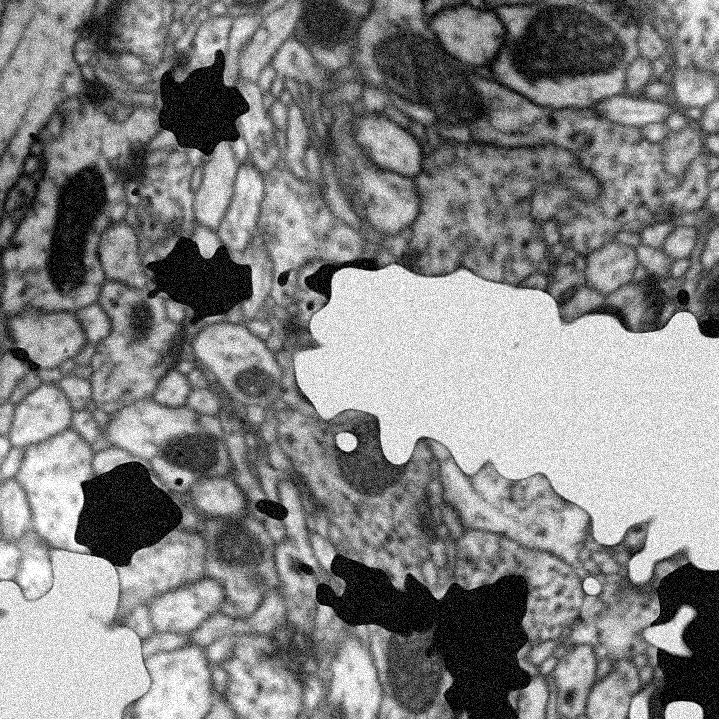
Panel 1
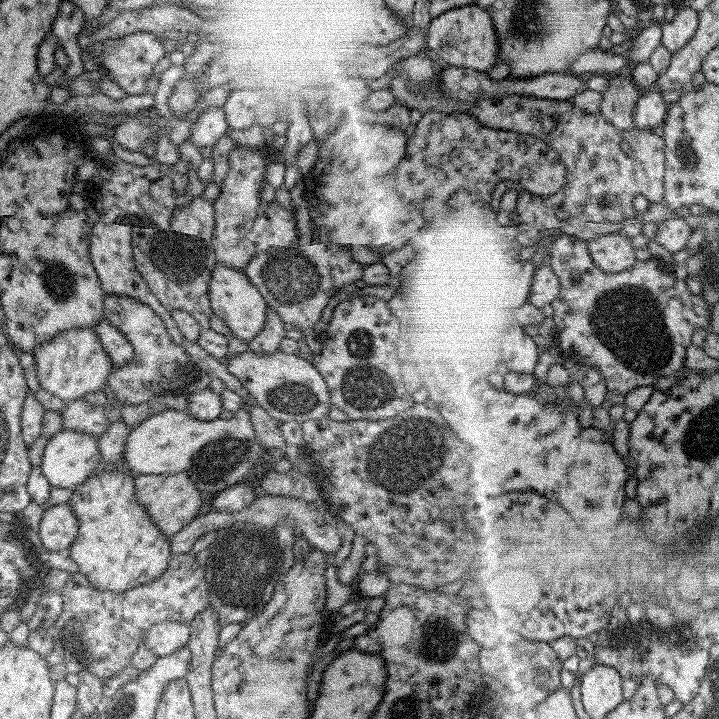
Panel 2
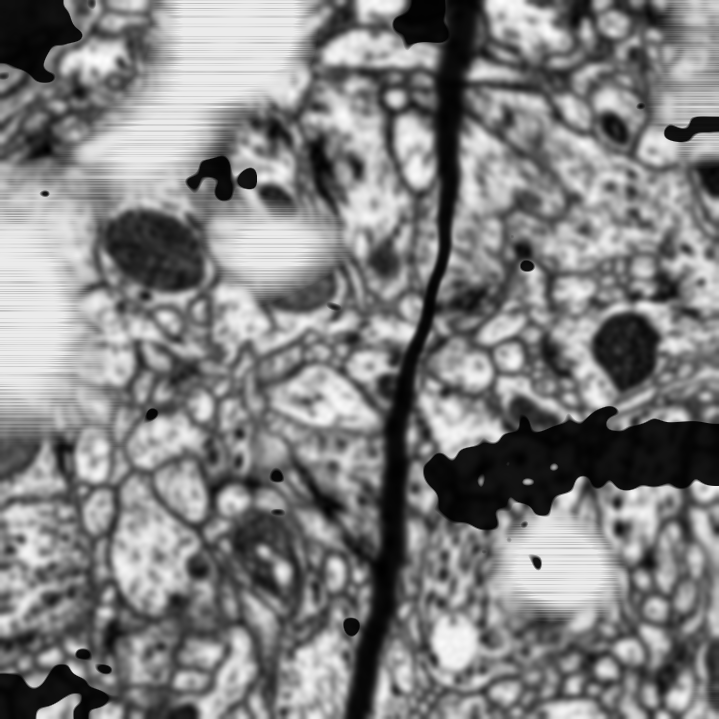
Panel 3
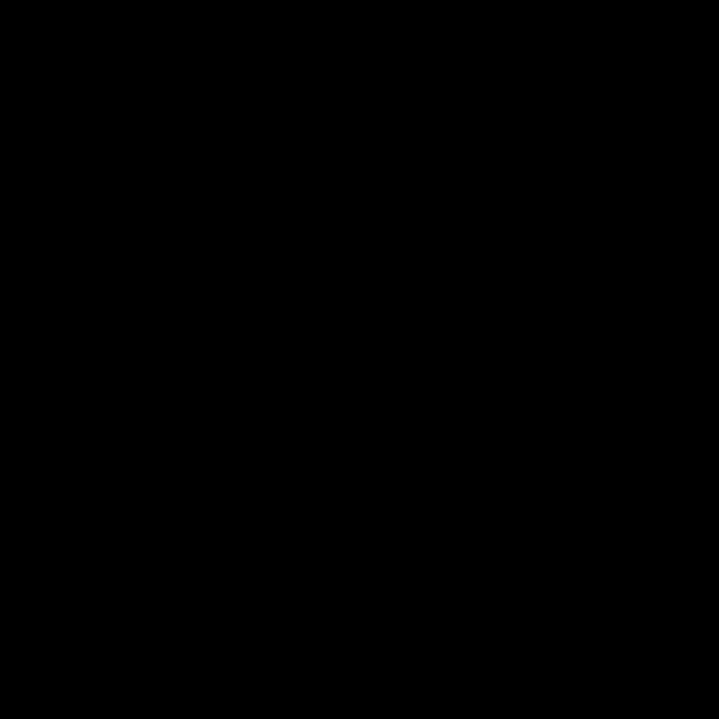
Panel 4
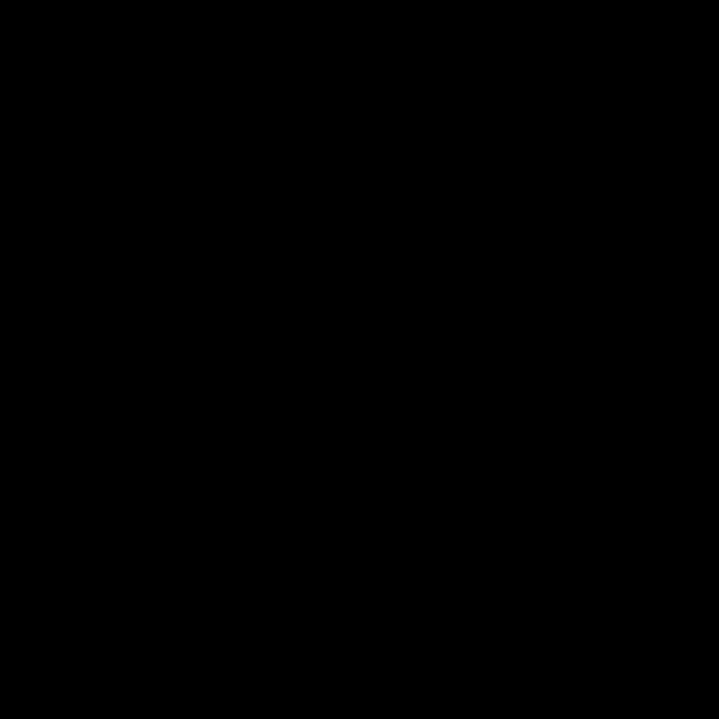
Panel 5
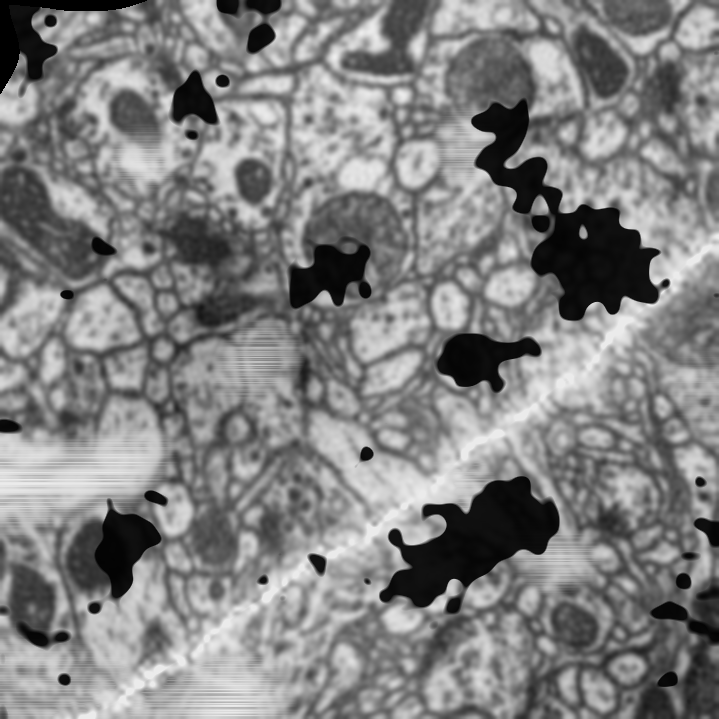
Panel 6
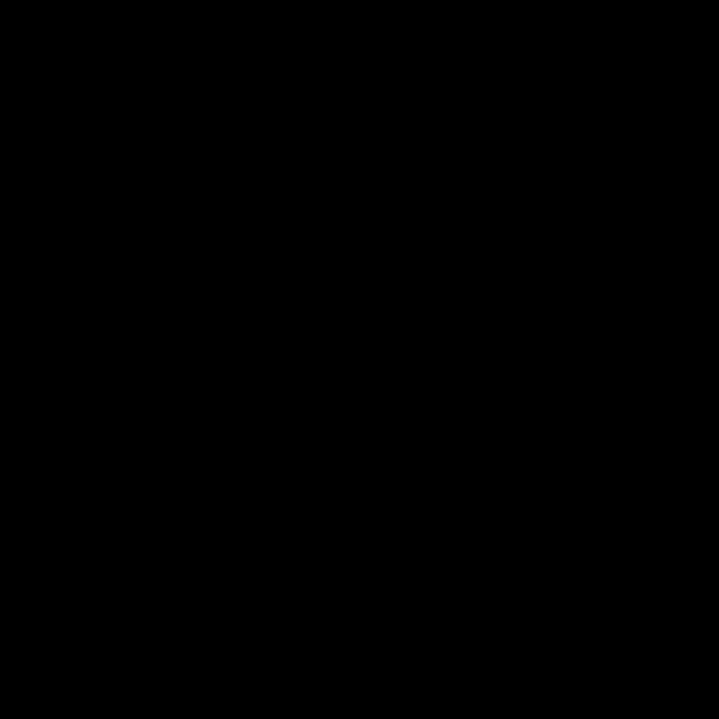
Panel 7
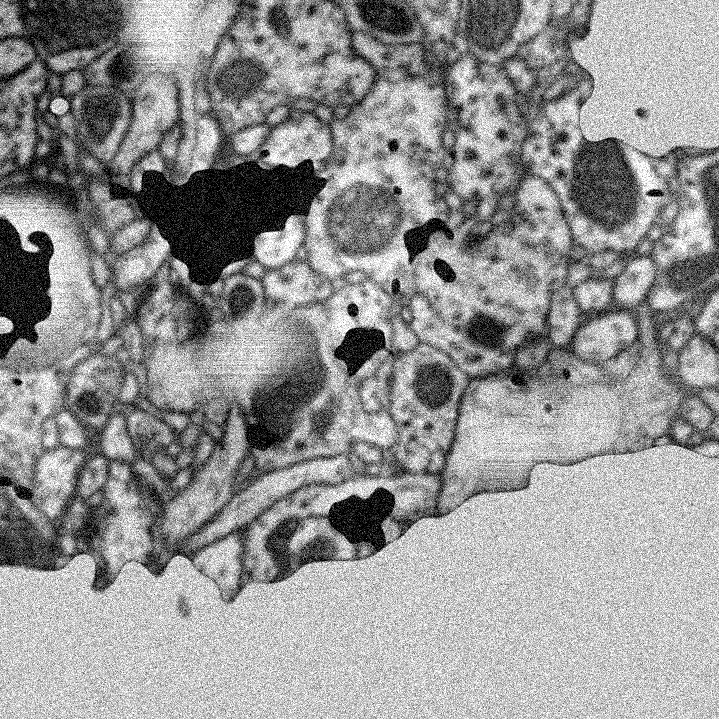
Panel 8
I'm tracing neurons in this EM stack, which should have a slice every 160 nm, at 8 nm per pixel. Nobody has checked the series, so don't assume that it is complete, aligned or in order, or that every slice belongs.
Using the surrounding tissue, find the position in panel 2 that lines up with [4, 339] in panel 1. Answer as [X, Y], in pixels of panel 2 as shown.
[16, 360]

